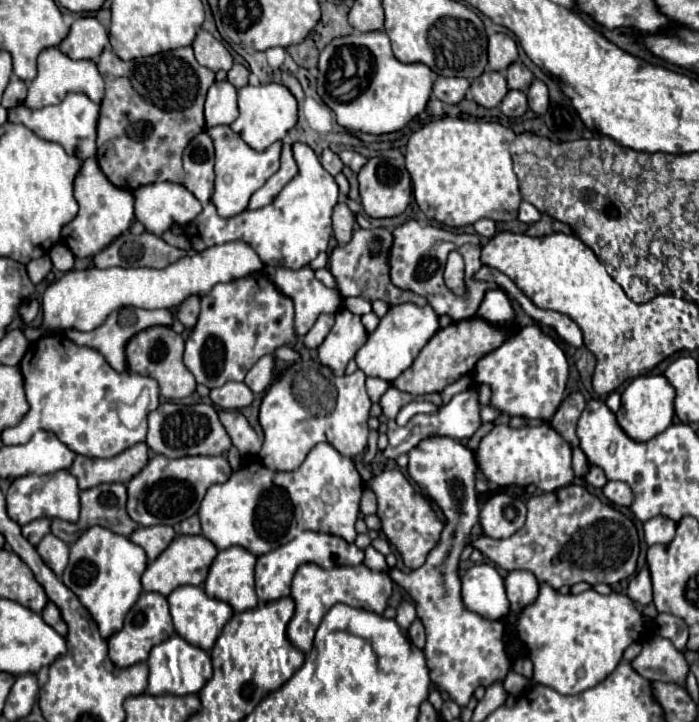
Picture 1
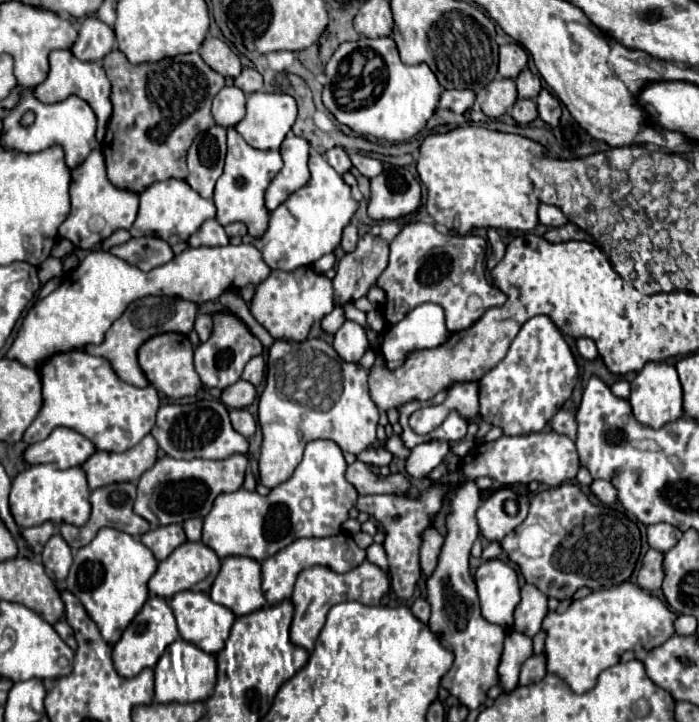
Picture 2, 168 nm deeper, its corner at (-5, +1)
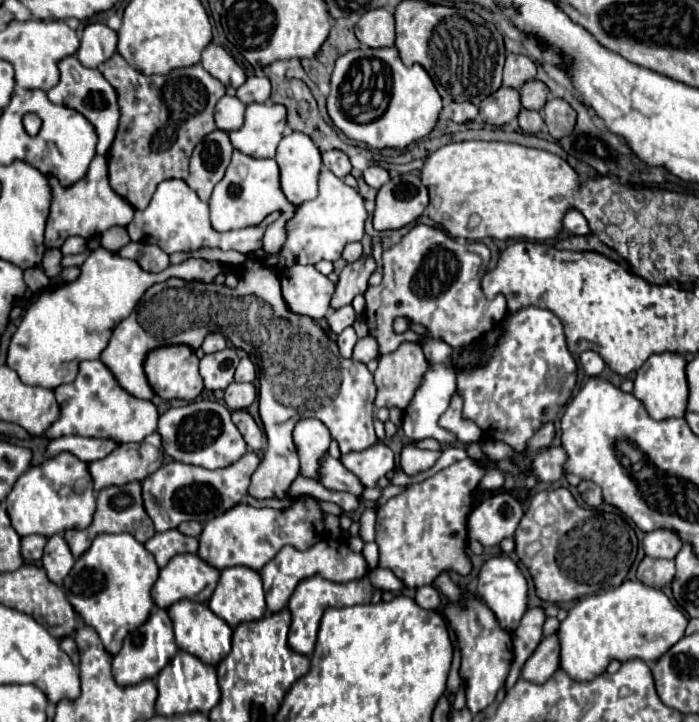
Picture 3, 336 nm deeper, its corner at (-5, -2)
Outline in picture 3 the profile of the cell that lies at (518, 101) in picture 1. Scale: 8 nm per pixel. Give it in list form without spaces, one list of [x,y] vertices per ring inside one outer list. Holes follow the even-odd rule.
[[[523,108],[519,112],[519,118],[517,120],[519,120],[521,130],[527,132],[527,134],[537,134],[543,128],[543,118],[541,118],[541,112],[537,112],[537,110]]]

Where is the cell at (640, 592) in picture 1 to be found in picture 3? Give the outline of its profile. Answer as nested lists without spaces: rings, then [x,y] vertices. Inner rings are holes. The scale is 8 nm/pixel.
[[[645,556],[637,568],[637,580],[647,586],[653,586],[653,588],[667,586],[673,580],[673,576],[675,576],[675,562],[673,560]]]

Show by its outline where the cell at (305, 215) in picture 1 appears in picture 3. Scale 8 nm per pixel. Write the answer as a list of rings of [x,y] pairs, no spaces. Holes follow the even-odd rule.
[[[321,170],[319,174],[319,196],[315,200],[303,202],[291,222],[285,226],[285,244],[279,252],[267,254],[263,248],[255,250],[255,254],[247,254],[251,260],[261,260],[263,266],[271,266],[271,270],[281,272],[285,266],[293,264],[317,264],[319,260],[335,262],[341,258],[341,252],[347,242],[361,240],[363,224],[367,220],[367,210],[363,206],[363,198],[357,190],[347,186],[341,178],[337,178],[331,170]]]

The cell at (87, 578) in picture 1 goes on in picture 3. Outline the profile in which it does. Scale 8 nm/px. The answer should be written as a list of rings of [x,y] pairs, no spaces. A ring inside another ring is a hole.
[[[97,534],[91,548],[75,562],[65,578],[65,594],[81,620],[93,626],[109,654],[121,650],[123,638],[139,628],[151,608],[151,586],[159,576],[159,566],[151,552],[131,534]]]

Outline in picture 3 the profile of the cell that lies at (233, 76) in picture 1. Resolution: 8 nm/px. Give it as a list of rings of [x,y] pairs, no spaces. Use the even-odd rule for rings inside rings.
[[[251,76],[245,80],[243,86],[237,88],[237,98],[243,104],[253,104],[253,102],[267,102],[269,100],[269,92],[271,92],[271,84],[269,80],[263,76]]]

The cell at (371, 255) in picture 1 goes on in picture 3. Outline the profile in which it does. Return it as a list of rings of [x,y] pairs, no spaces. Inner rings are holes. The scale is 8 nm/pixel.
[[[361,256],[357,262],[347,264],[339,274],[335,294],[331,298],[331,308],[341,308],[351,304],[357,294],[365,294],[367,278],[377,270],[373,256]]]

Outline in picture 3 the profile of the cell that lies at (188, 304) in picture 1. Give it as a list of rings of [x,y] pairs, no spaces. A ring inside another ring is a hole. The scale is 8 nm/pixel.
[[[207,334],[207,338],[201,344],[201,350],[205,354],[211,354],[211,352],[217,352],[217,350],[223,350],[225,346],[227,346],[227,342],[225,342],[223,334]]]

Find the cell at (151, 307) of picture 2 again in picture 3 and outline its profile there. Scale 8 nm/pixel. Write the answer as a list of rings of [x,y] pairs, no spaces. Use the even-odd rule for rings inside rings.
[[[247,260],[241,268],[239,286],[237,290],[231,290],[227,286],[217,284],[201,284],[201,282],[185,282],[179,278],[169,278],[165,282],[153,284],[143,298],[139,300],[137,308],[131,312],[129,318],[125,318],[115,330],[107,344],[107,348],[101,352],[101,362],[111,368],[113,376],[121,384],[123,390],[137,398],[151,400],[153,390],[143,374],[143,360],[149,350],[169,344],[187,344],[191,348],[199,348],[207,332],[221,332],[225,334],[235,348],[247,348],[257,350],[259,354],[259,414],[263,420],[263,428],[267,434],[267,448],[263,454],[261,464],[257,466],[249,494],[255,498],[283,498],[291,482],[299,474],[299,456],[293,444],[293,428],[303,418],[317,418],[321,420],[329,432],[331,438],[339,442],[339,448],[343,454],[359,452],[377,442],[375,430],[373,430],[373,400],[375,400],[375,384],[373,374],[367,370],[363,362],[347,360],[339,354],[337,344],[327,338],[327,334],[315,324],[315,320],[307,316],[293,314],[287,304],[281,298],[281,286],[277,274],[263,266],[261,262]]]

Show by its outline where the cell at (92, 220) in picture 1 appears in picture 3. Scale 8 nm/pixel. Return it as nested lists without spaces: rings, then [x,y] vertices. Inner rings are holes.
[[[95,156],[91,160],[91,166],[87,174],[75,182],[69,188],[59,186],[57,178],[49,176],[51,188],[53,188],[53,204],[51,204],[51,214],[47,220],[47,230],[45,230],[45,244],[47,248],[61,248],[61,244],[71,238],[71,236],[81,236],[85,240],[91,240],[111,226],[127,226],[133,218],[135,208],[125,200],[119,198],[109,186],[107,180],[107,158],[105,156]]]

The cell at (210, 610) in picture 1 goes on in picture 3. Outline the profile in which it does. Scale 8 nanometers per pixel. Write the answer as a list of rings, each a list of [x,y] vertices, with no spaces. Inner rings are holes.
[[[179,600],[175,602],[175,606],[167,608],[171,622],[175,618],[175,640],[177,646],[181,650],[187,650],[189,654],[195,654],[199,660],[217,666],[231,650],[231,628],[229,624],[219,618],[217,614],[211,612],[211,608],[207,604],[199,604],[199,602],[191,602],[191,600]]]

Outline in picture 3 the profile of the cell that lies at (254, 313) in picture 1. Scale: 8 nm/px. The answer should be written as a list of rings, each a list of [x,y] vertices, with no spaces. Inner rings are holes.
[[[227,346],[215,354],[205,354],[199,362],[201,378],[207,390],[225,390],[233,380],[233,372],[239,364],[239,354],[235,348]]]

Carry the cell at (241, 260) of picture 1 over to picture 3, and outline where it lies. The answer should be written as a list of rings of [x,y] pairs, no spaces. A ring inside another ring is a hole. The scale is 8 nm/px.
[[[97,248],[83,262],[77,280],[43,290],[27,308],[21,324],[11,336],[7,366],[11,366],[19,374],[19,378],[23,378],[23,382],[53,390],[55,386],[71,382],[75,378],[75,366],[69,366],[67,376],[57,376],[59,366],[99,358],[109,342],[113,328],[123,318],[127,318],[127,314],[131,314],[131,310],[151,284],[163,282],[171,276],[183,278],[187,282],[215,282],[221,272],[223,264],[217,260],[189,258],[177,266],[169,266],[159,274],[151,274],[143,272],[135,260],[127,260],[119,254]]]

